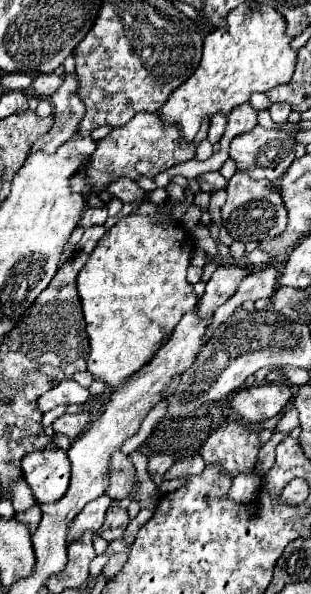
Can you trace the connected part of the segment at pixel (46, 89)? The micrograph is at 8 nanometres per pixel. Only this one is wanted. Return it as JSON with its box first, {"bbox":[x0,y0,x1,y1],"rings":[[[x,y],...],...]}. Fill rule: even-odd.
{"bbox":[32,74,64,98],"rings":[[[38,74],[38,76],[34,78],[32,88],[34,88],[34,92],[36,92],[38,96],[50,98],[50,96],[62,86],[62,80],[64,80],[64,76],[58,76],[58,74]]]}

